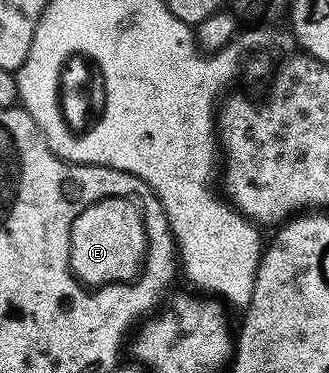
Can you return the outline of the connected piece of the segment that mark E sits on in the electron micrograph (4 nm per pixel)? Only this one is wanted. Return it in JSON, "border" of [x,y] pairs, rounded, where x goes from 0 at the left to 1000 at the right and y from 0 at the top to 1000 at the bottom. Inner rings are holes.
{"border":[[[325,525],[316,536],[283,542],[234,584],[210,627],[210,702],[231,751],[267,775],[313,772],[322,761],[380,761],[426,737],[441,705],[450,660],[447,619],[435,603],[435,571],[413,539],[383,525]]]}

